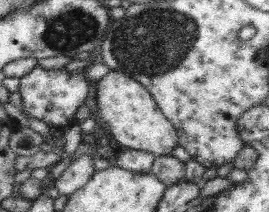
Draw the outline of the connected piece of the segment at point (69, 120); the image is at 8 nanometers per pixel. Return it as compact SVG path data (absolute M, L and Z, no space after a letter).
M37 66L29 75L20 78L22 101L25 111L32 116L54 125L64 131L65 127L76 123L78 111L89 99L89 81L86 71L67 71L62 69L44 69Z

